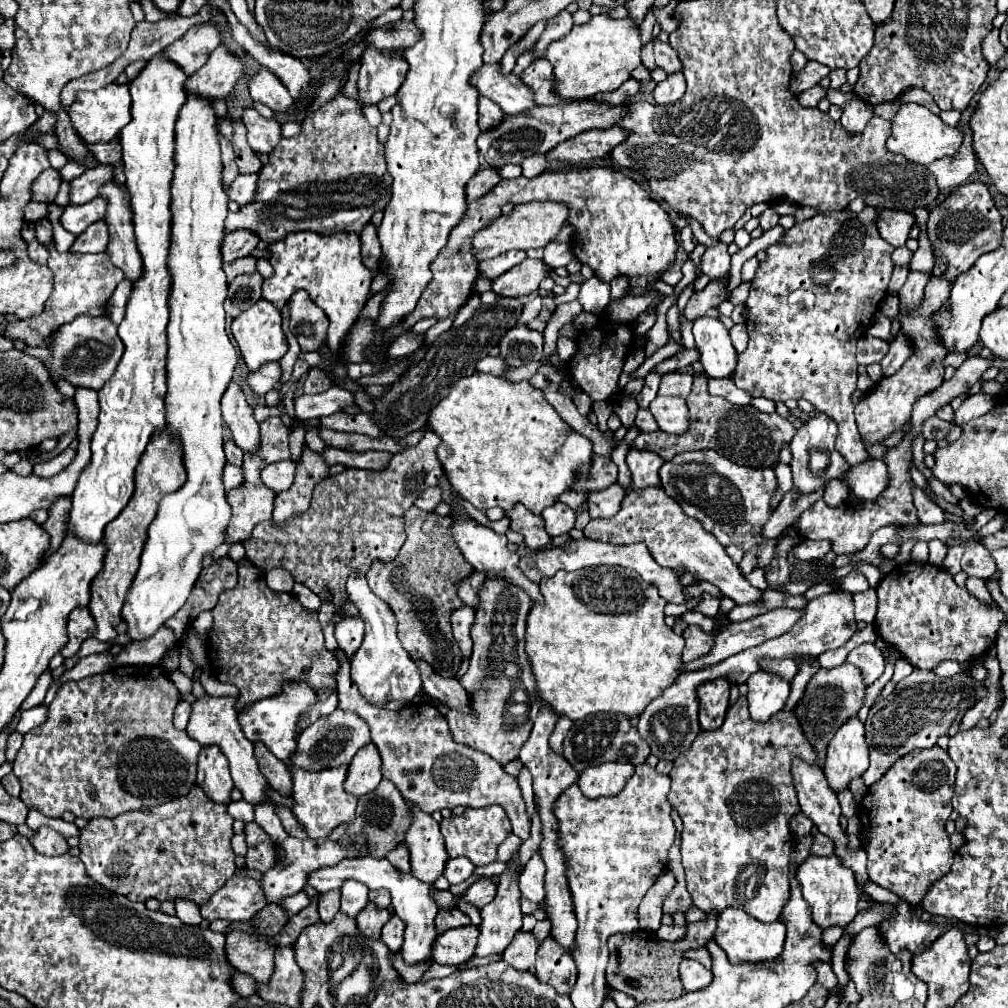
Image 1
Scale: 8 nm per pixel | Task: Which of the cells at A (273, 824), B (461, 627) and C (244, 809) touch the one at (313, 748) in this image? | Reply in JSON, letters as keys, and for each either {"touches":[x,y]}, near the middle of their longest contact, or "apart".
{"A":"apart","B":"apart","C":"apart"}

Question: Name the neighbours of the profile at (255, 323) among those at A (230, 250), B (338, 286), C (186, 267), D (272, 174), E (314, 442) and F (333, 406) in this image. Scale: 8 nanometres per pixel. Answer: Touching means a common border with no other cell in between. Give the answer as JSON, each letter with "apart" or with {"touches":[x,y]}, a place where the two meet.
{"A":"apart","B":{"touches":[271,303]},"C":{"touches":[234,343]},"D":"apart","E":"apart","F":"apart"}

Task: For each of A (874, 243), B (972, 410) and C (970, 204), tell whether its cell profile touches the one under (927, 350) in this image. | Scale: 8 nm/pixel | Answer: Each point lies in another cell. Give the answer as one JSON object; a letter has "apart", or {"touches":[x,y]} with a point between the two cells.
{"A":{"touches":[857,426]},"B":"apart","C":{"touches":[947,279]}}

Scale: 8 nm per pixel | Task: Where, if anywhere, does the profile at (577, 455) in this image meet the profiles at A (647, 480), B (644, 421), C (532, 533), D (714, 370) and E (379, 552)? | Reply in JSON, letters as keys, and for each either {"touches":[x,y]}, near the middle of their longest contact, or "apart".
{"A":"apart","B":"apart","C":{"touches":[524,506]},"D":"apart","E":{"touches":[435,449]}}

